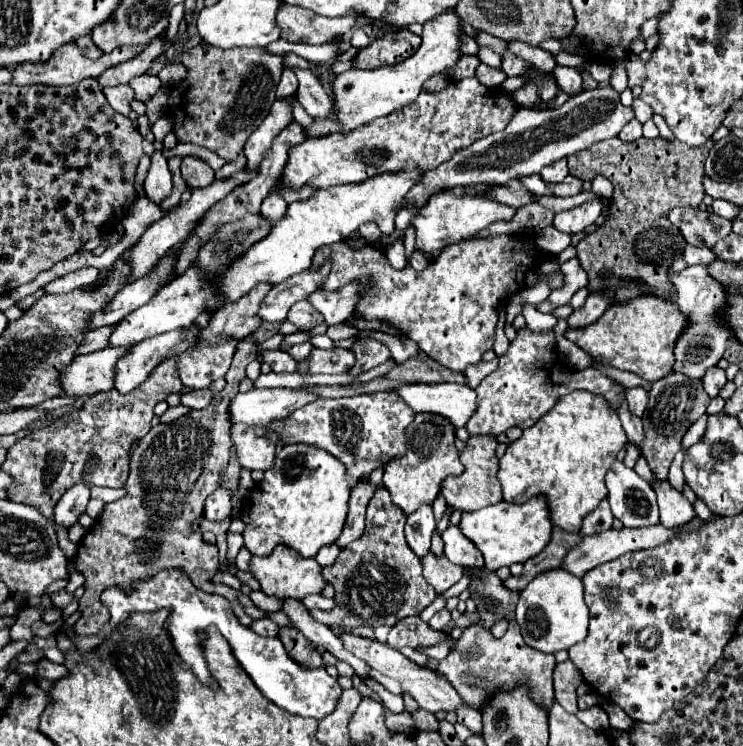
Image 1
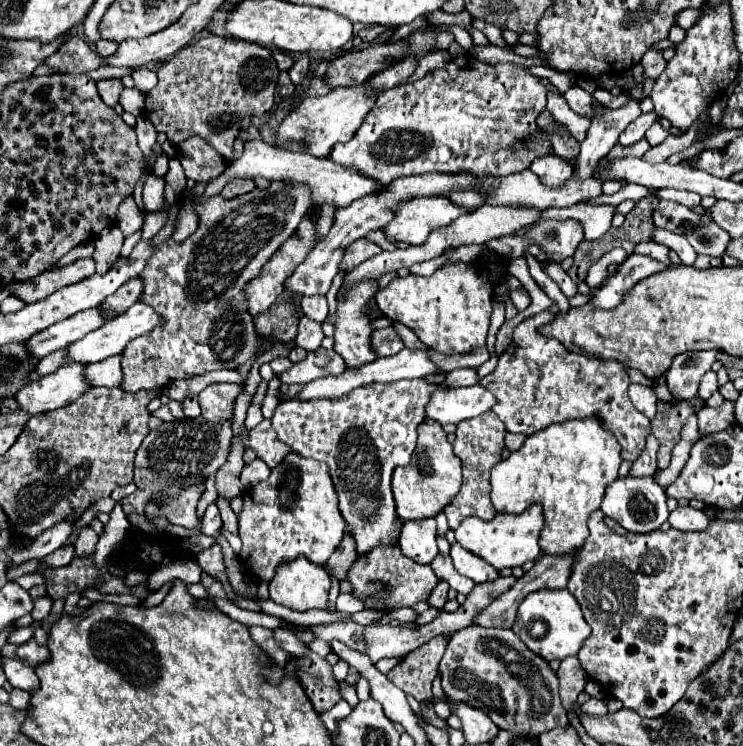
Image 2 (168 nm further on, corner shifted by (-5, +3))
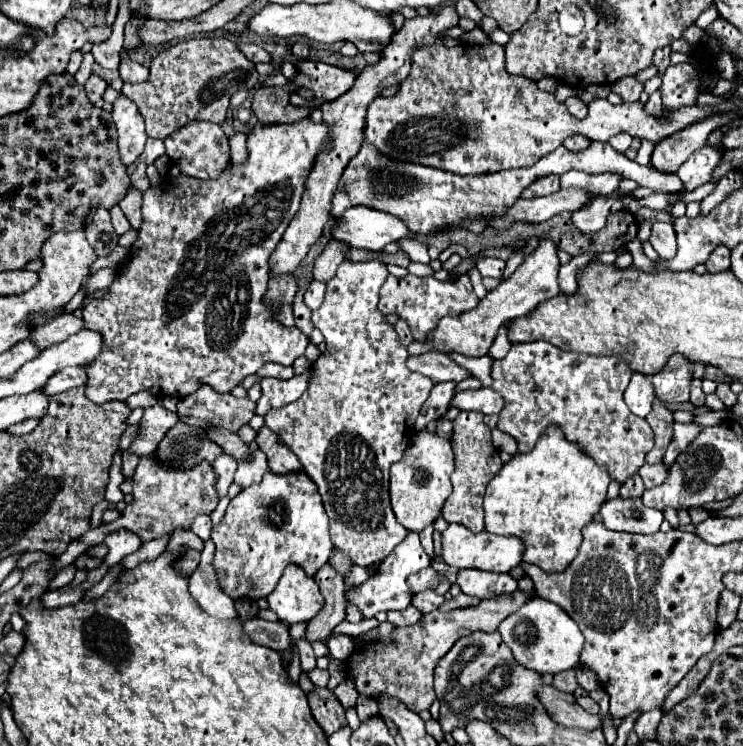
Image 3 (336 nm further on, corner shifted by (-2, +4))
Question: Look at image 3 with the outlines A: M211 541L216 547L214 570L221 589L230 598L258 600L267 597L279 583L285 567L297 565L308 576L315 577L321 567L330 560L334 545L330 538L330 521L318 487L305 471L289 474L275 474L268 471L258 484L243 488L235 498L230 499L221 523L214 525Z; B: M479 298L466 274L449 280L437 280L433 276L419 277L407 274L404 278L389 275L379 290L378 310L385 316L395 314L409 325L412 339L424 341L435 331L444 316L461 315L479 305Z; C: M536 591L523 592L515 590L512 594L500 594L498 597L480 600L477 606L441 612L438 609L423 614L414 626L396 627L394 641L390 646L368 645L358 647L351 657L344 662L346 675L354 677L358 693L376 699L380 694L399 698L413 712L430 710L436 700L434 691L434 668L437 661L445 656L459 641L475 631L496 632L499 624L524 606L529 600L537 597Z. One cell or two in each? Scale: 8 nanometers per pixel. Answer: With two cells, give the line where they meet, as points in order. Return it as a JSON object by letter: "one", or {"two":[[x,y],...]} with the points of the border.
{"A":"one","B":"one","C":"one"}

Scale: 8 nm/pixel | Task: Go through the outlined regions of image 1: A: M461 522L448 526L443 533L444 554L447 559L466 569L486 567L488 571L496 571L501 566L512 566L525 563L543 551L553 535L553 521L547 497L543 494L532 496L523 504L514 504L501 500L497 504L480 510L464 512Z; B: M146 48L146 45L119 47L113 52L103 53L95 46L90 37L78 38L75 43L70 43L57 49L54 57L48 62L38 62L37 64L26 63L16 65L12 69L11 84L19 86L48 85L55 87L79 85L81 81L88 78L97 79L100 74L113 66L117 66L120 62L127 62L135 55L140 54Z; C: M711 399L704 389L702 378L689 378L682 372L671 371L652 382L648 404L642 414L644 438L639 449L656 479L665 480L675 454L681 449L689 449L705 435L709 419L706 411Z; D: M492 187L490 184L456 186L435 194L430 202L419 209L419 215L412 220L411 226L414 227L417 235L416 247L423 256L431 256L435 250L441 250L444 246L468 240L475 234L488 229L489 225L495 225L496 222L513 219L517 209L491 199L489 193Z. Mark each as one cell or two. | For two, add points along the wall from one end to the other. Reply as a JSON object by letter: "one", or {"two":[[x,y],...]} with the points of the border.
{"A":{"two":[[458,524],[461,531],[479,550],[484,566]]},"B":{"two":[[75,43],[78,50],[89,58],[97,58],[104,53]]},"C":{"two":[[705,414],[684,433],[681,440],[682,448]]},"D":"one"}

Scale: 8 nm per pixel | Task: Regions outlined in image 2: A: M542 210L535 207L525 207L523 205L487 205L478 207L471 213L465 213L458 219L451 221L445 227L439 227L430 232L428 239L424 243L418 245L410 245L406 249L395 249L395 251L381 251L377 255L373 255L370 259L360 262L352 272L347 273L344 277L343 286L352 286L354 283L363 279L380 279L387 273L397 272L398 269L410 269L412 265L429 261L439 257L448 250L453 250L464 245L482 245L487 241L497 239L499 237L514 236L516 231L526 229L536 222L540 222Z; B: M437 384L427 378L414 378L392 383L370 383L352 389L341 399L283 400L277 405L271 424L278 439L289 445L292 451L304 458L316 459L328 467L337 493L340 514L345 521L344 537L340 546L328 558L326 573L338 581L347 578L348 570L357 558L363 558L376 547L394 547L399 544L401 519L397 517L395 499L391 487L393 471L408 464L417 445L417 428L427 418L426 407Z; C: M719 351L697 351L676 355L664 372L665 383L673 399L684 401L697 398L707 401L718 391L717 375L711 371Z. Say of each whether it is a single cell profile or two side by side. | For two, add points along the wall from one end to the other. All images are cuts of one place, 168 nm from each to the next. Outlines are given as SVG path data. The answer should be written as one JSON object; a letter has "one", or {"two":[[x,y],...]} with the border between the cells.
{"A":"one","B":{"two":[[345,534],[352,540],[357,557]]},"C":{"two":[[710,370],[701,377],[696,393],[697,397]]}}

